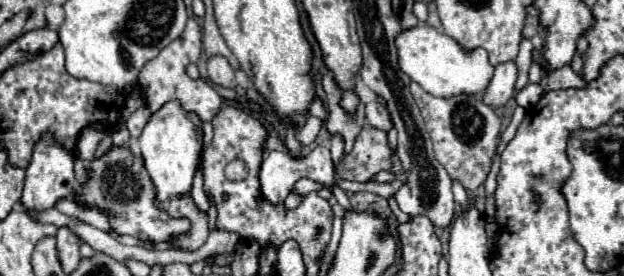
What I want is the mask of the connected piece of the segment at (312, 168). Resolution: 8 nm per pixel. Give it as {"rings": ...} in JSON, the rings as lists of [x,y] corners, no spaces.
{"rings":[[[316,146],[314,150],[310,150],[306,156],[292,156],[288,150],[282,152],[270,152],[266,154],[264,162],[262,162],[262,170],[260,170],[260,186],[262,186],[262,194],[266,200],[278,204],[282,202],[294,188],[294,184],[302,178],[310,178],[316,180],[320,184],[332,186],[334,184],[334,164],[330,160],[330,150],[324,146]]]}

